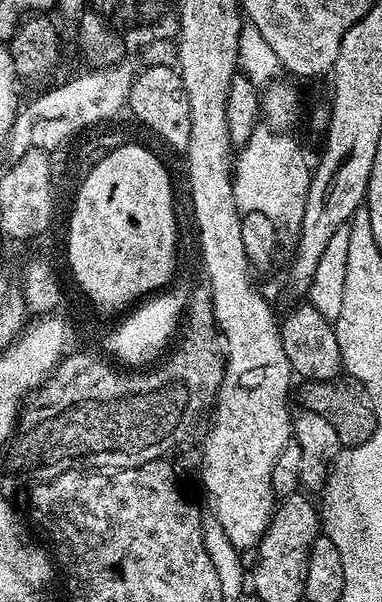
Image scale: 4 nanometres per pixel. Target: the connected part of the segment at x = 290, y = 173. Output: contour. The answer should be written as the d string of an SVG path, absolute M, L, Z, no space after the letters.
M258 128L253 131L251 140L247 140L245 146L240 147L233 167L233 199L241 214L247 212L263 212L267 220L277 223L278 227L297 232L303 220L303 210L309 192L309 179L311 166L305 163L305 154L297 147L292 133L277 133L266 128Z

